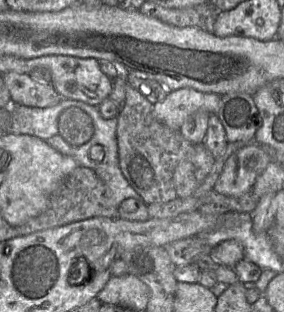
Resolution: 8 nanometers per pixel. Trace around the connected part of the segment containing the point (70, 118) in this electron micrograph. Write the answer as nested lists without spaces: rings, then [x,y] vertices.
[[[78,107],[65,109],[58,118],[58,134],[73,146],[82,146],[94,134],[93,121]]]

